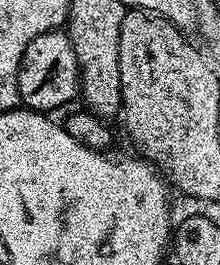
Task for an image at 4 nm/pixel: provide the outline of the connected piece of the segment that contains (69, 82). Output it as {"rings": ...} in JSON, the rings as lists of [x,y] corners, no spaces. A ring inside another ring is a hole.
{"rings":[[[53,29],[34,37],[30,45],[26,45],[26,53],[22,53],[22,61],[18,69],[18,93],[21,104],[27,110],[41,113],[56,113],[72,98],[77,98],[80,89],[80,66],[74,53],[74,45],[63,30]]]}

